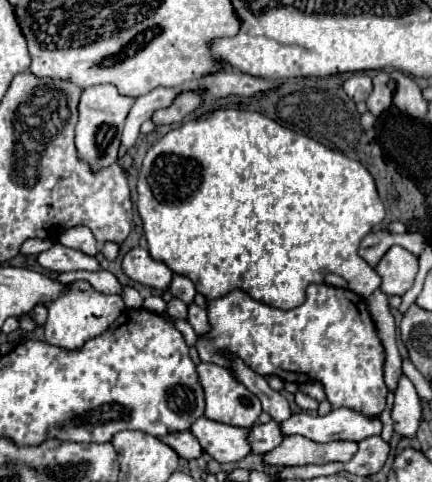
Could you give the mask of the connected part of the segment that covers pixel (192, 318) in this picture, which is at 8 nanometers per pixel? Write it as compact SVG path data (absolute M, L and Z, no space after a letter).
M189 305L189 325L195 329L197 335L201 337L207 337L207 333L211 331L211 325L209 325L209 319L207 319L207 313L205 309L201 309L199 305Z

